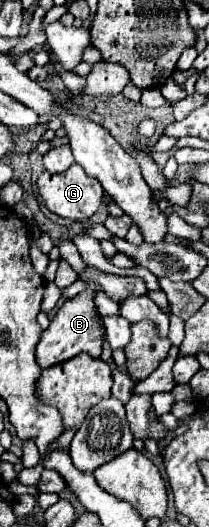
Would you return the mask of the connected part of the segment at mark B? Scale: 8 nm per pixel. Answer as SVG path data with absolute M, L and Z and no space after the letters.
M84 289L82 293L78 293L76 297L68 299L58 313L54 315L54 319L50 321L50 327L42 333L40 343L36 345L36 361L38 365L50 367L54 363L62 363L68 361L72 357L76 357L78 353L88 353L92 357L100 357L102 355L102 345L104 345L104 331L102 331L102 317L96 309L96 301L94 301L96 293L92 289Z

